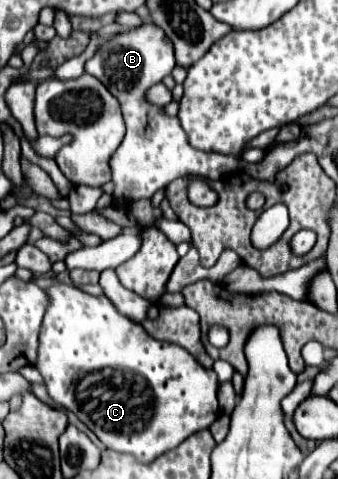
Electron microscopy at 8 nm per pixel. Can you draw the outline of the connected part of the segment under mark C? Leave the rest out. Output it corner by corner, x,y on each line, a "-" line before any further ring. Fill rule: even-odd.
65,283
53,285
47,289
47,295
51,305
43,317
35,367
41,371
53,401
73,411
107,449
131,453
139,461
151,463
159,455
175,449
195,431
209,429
219,417
217,375
213,369
205,369
197,363
187,349
153,339
139,323
121,315
105,295
93,297

